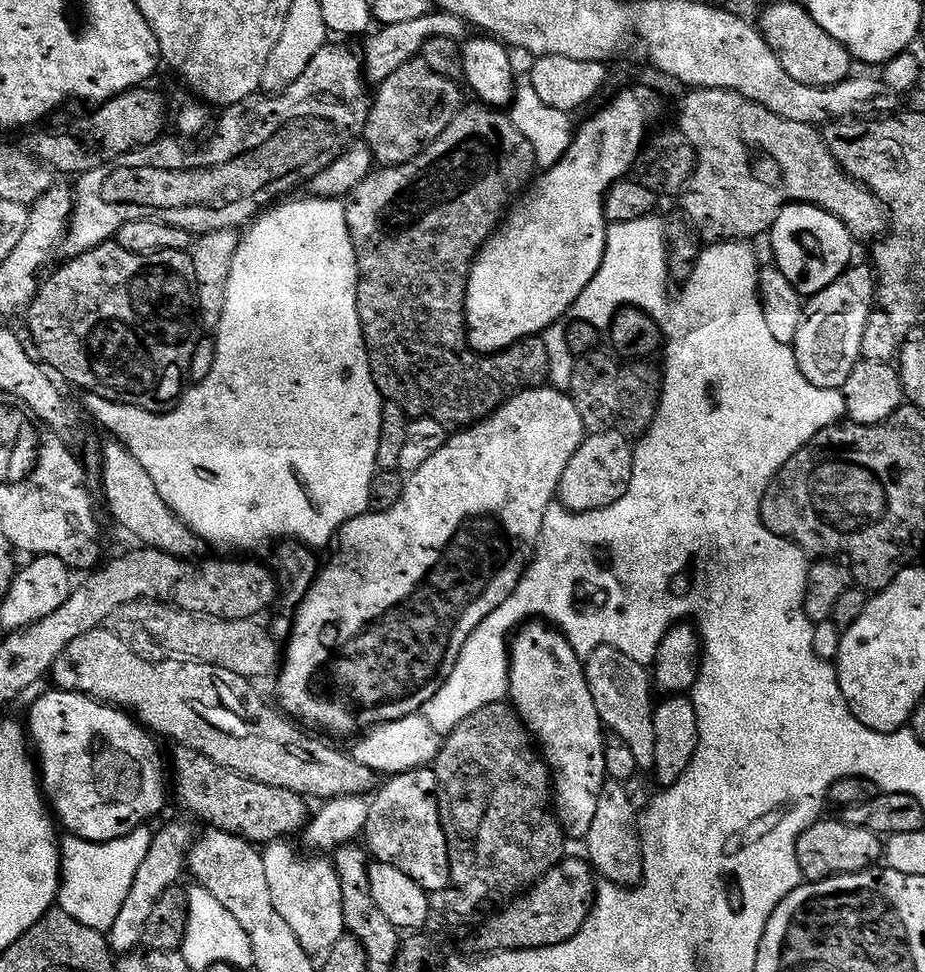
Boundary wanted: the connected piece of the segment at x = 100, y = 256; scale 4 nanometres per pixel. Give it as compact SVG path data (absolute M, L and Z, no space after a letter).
M109 242L98 245L92 252L71 257L67 262L64 262L68 264L62 265L45 284L43 281L39 285L38 295L32 300L26 312L28 332L36 339L36 348L40 351L41 356L39 359L57 377L65 376L74 387L81 388L84 394L101 396L119 404L129 404L135 408L157 414L169 411L181 399L182 393L185 391L186 383L184 384L184 380L189 379L190 358L194 358L196 344L202 335L202 325L198 315L200 301L196 298L196 276L192 260L185 260L187 253L187 251L165 252L160 256L157 252L151 252L149 256L143 256L142 254L130 254L130 250L122 250L122 246Z

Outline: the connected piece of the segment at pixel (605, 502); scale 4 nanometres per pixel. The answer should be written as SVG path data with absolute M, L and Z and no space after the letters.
M620 430L610 432L593 432L585 435L578 446L574 458L562 470L558 500L567 511L593 512L606 506L614 506L632 481L634 474L634 444L620 433Z

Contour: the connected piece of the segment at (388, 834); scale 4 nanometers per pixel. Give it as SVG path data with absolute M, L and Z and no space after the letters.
M431 767L414 768L409 772L399 772L396 776L387 777L371 797L362 840L375 863L402 870L406 878L414 878L414 882L418 882L418 886L422 886L429 894L447 893L452 883L450 850L444 833L444 818L440 814L440 797L435 771Z

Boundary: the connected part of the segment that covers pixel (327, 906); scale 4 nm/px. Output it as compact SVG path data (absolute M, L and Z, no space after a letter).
M292 842L271 843L262 852L274 910L286 918L290 930L298 934L298 942L302 942L308 953L326 954L346 932L342 918L342 886L338 886L336 865L328 858L307 860L294 845L288 843Z

